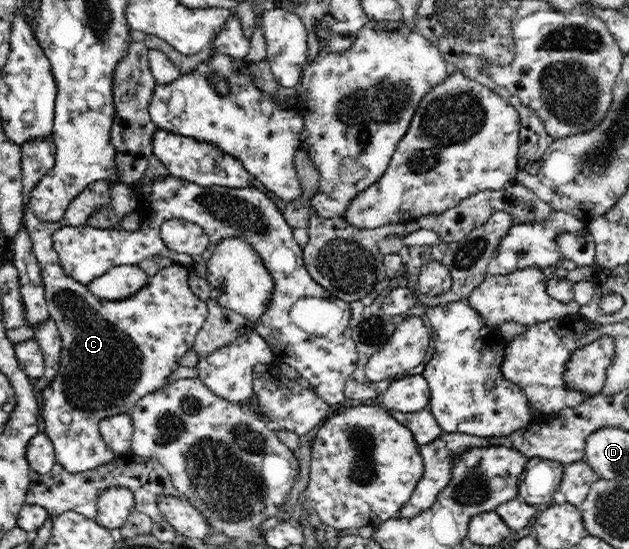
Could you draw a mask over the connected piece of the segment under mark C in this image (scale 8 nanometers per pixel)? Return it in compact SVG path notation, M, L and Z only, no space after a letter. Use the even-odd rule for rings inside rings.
M51 137L36 139L30 143L24 143L21 147L23 223L26 226L26 233L30 234L32 251L40 266L50 318L55 322L62 342L61 369L57 377L53 379L53 383L49 383L42 394L44 406L41 412L45 425L44 433L53 443L56 463L60 463L66 471L82 473L97 469L118 457L102 439L99 423L112 415L128 414L142 396L165 385L168 376L179 366L179 359L192 350L193 341L203 327L203 321L207 318L207 303L200 300L190 290L187 277L191 268L180 263L172 263L167 268L160 268L154 276L148 278L146 285L142 286L138 293L116 302L96 297L87 284L78 283L72 279L62 269L59 255L54 249L53 233L61 227L86 226L87 219L90 219L95 209L109 202L111 192L108 183L94 182L74 198L72 203L69 203L60 221L49 222L40 219L31 210L30 193L42 180L42 176L54 167L55 155L56 150Z

